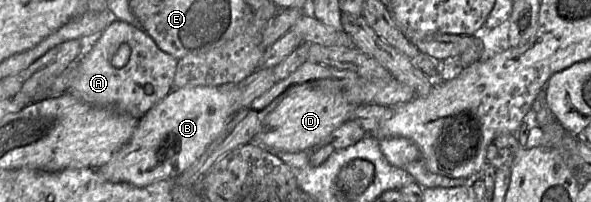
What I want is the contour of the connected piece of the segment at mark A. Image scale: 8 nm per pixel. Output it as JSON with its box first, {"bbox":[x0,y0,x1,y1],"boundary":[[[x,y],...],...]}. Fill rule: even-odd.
{"bbox":[66,19,177,119],"boundary":[[[115,19],[100,35],[83,37],[81,40],[82,56],[77,63],[77,74],[66,93],[85,103],[114,107],[140,119],[172,91],[177,60],[160,50],[139,26]],[[122,44],[130,47],[130,57],[125,66],[115,68],[111,60]]]}

